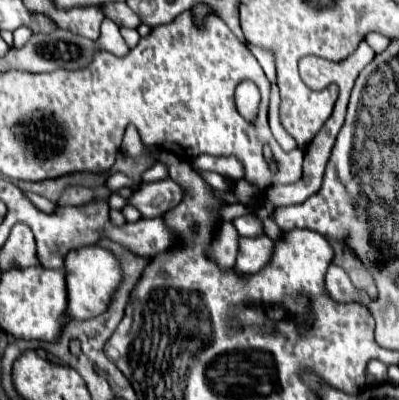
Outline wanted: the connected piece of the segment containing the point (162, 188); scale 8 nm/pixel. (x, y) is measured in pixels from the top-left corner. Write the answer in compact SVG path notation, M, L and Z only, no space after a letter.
M167 177L155 183L141 183L141 189L133 193L129 199L113 193L109 197L108 204L110 209L123 209L126 205L133 205L141 211L143 217L161 217L163 213L179 205L183 195L185 189L181 189L173 179Z

